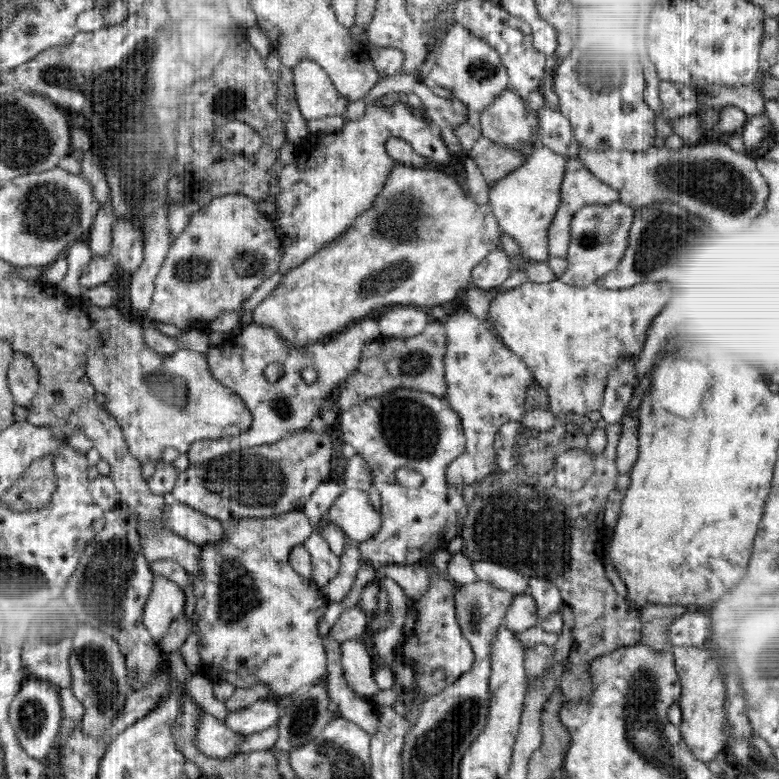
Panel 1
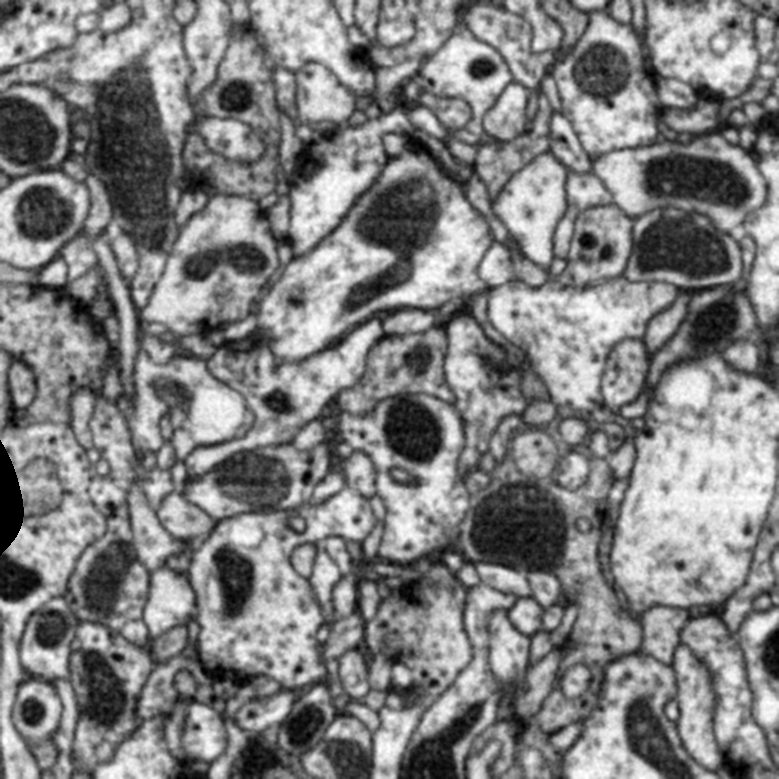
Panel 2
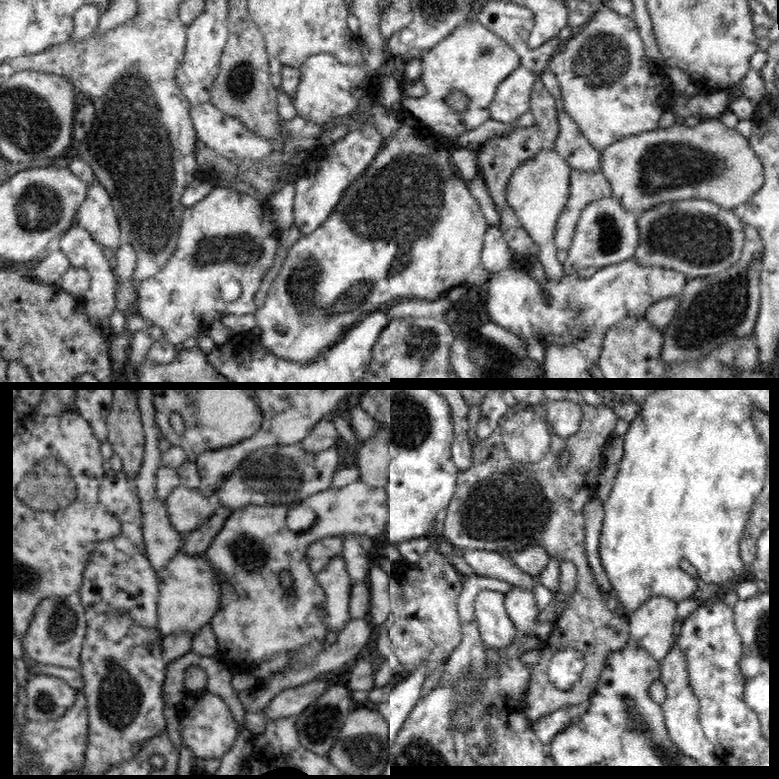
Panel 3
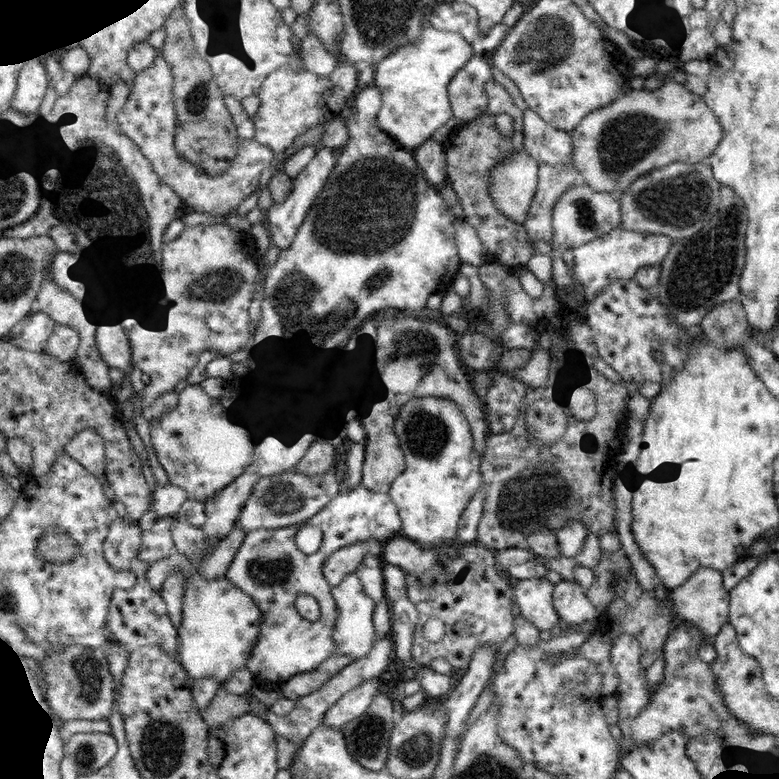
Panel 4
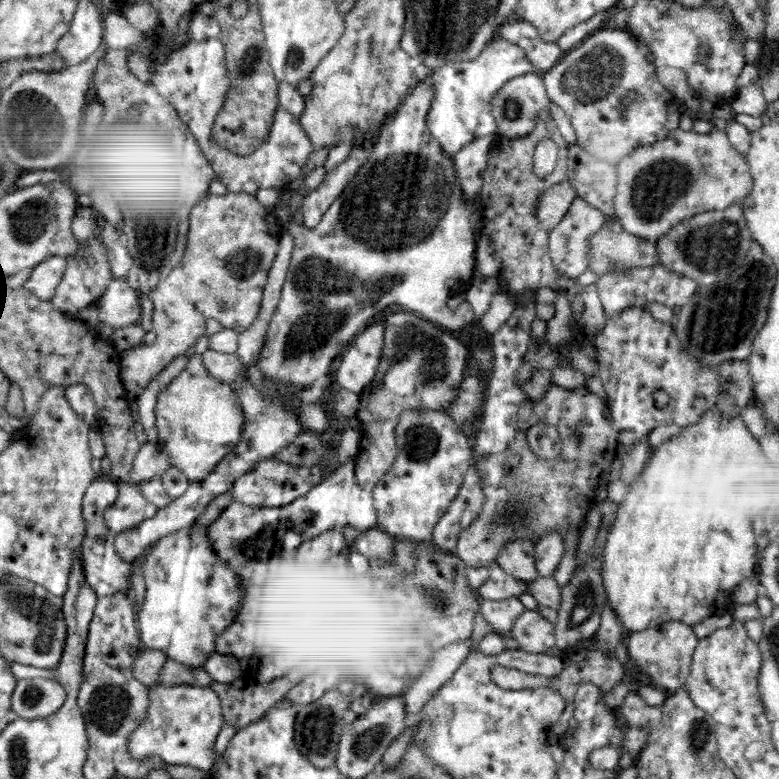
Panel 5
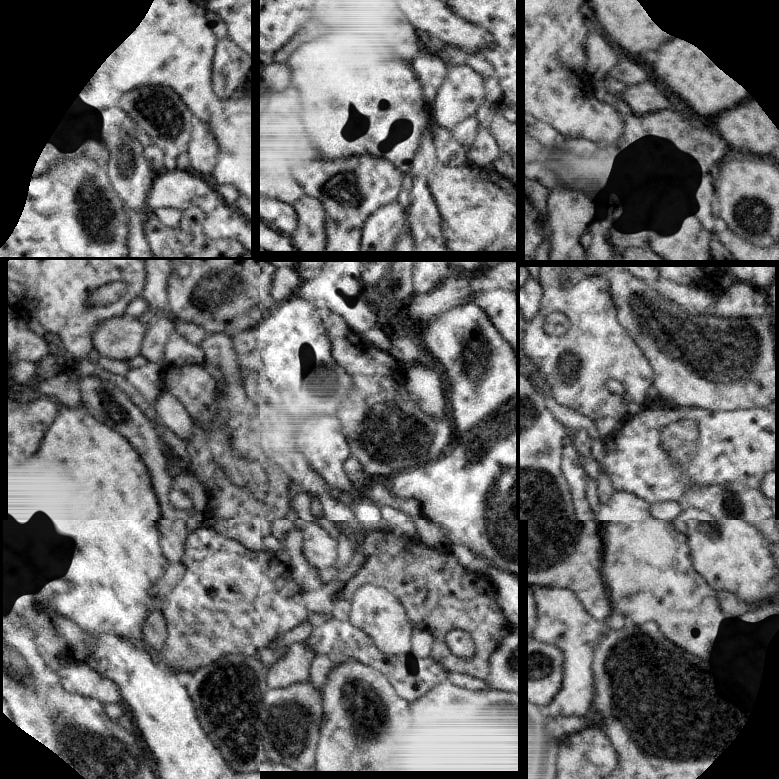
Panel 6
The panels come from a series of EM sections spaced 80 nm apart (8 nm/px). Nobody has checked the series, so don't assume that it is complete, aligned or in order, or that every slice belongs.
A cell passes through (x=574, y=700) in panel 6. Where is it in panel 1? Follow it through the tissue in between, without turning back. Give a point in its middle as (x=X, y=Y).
(x=460, y=66)

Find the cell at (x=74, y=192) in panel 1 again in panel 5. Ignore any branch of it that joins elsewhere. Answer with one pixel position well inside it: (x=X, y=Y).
(x=16, y=233)

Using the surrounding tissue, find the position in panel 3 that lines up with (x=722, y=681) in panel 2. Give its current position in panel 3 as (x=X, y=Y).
(x=711, y=667)

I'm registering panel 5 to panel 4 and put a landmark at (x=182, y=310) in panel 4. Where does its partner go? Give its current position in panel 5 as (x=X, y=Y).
(x=197, y=278)

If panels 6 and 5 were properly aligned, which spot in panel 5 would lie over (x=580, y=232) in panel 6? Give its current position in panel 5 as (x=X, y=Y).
(x=150, y=348)

